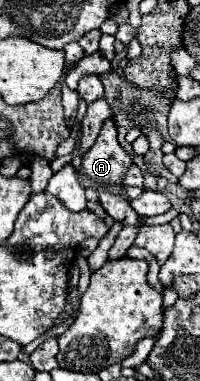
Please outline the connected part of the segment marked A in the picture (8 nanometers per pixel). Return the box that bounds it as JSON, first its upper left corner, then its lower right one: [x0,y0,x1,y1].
[77,118,133,200]

